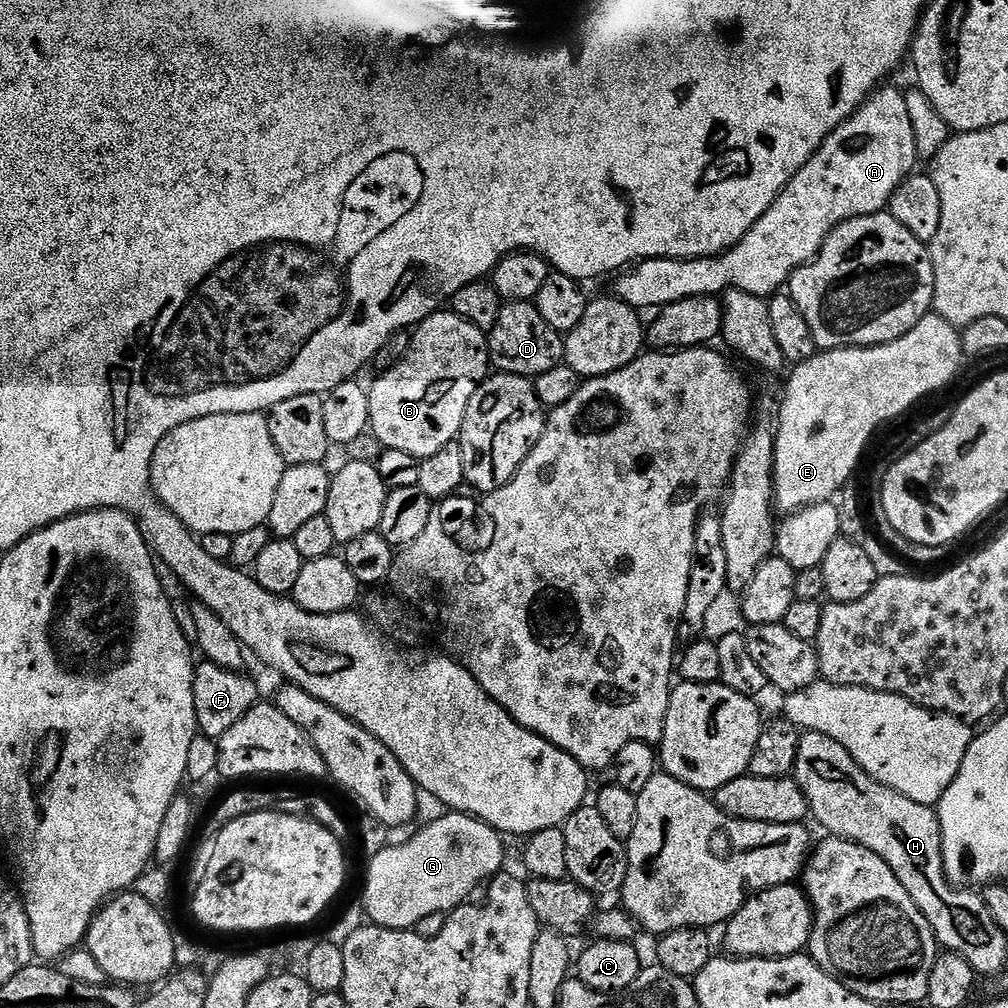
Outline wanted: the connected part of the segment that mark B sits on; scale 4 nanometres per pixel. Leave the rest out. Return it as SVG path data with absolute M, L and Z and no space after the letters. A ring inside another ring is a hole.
M441 310L428 317L415 329L410 348L392 367L390 374L378 379L369 389L370 414L368 415L369 431L373 435L382 452L398 452L407 455L423 456L429 450L444 444L445 440L458 434L460 412L468 394L472 391L472 372L468 372L468 364L476 364L476 372L480 372L480 350L486 348L486 336L470 320L464 320L452 310Z

